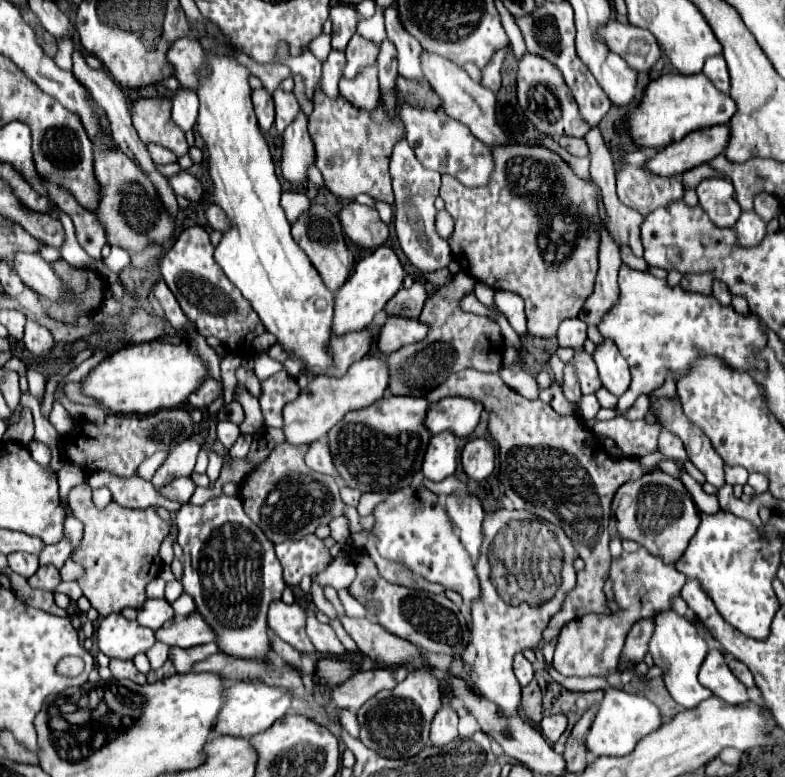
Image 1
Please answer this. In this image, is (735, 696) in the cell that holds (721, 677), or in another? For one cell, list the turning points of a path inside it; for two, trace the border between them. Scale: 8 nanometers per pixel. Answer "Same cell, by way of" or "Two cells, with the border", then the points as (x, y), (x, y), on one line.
Same cell, by way of (732, 687)

